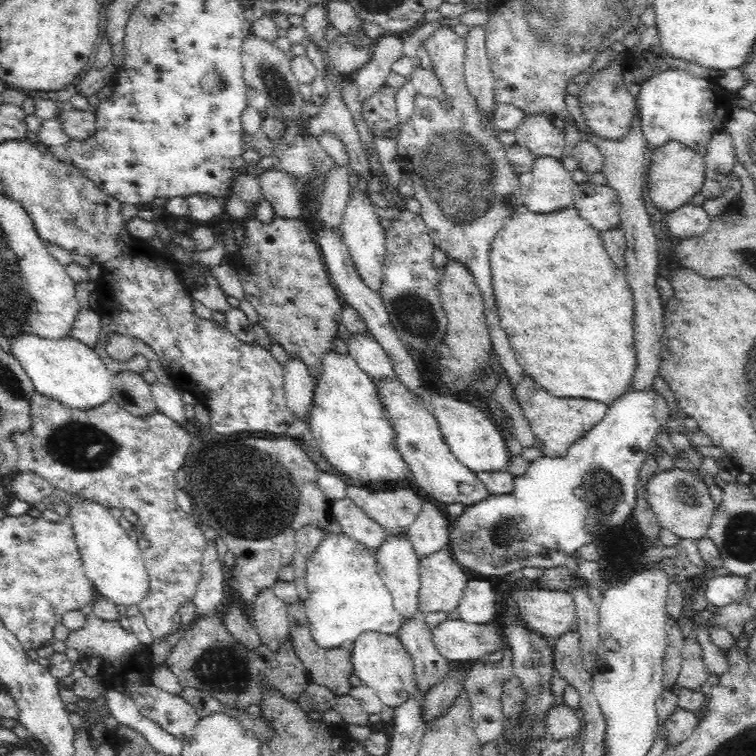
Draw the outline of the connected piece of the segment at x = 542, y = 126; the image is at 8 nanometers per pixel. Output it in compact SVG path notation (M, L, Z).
M547 115L525 116L515 132L518 142L526 145L536 158L566 156L564 133Z

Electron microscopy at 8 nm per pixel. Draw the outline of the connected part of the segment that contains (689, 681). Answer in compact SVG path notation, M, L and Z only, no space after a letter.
M686 637L682 642L682 664L677 684L691 691L700 691L702 684L711 675L703 661L703 650L693 637Z

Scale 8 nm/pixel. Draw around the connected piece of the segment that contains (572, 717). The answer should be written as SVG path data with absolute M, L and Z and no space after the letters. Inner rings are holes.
M566 705L552 706L544 718L544 739L562 741L577 738L582 732L582 726L571 708Z

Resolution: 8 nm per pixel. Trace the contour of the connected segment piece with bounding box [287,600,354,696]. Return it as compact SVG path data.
M298 600L289 605L287 614L290 621L289 635L291 636L292 649L294 649L294 654L300 659L302 665L304 665L310 682L326 686L338 696L349 694L351 685L348 679L354 674L349 646L328 650L320 648L311 637L309 618L307 617L304 601Z

